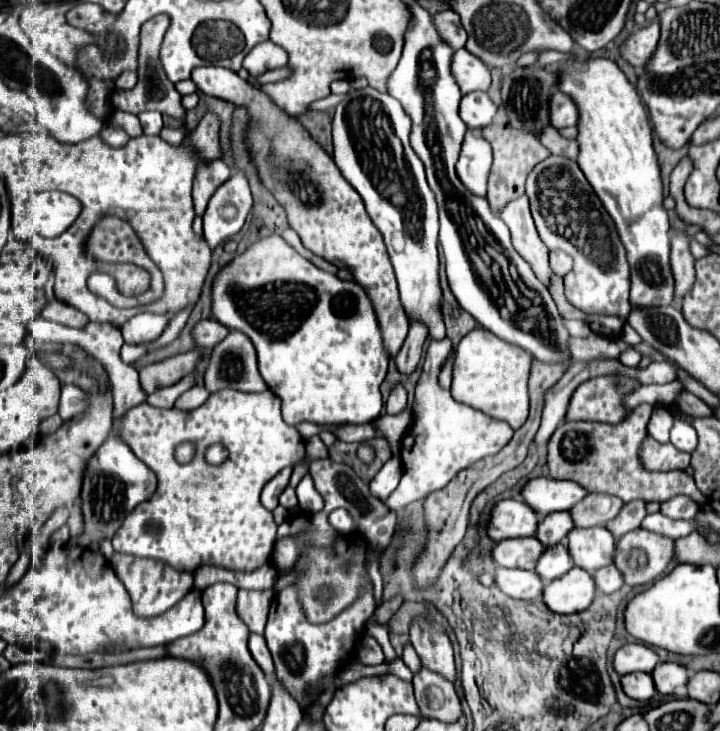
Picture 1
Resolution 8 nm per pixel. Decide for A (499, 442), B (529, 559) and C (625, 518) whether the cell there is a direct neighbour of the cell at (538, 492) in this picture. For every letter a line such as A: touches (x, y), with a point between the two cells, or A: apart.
A: apart
B: apart
C: apart

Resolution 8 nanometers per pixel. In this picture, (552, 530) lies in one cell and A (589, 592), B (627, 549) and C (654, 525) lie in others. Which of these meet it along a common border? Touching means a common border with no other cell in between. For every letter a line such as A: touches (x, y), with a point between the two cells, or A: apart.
A: apart
B: apart
C: apart

